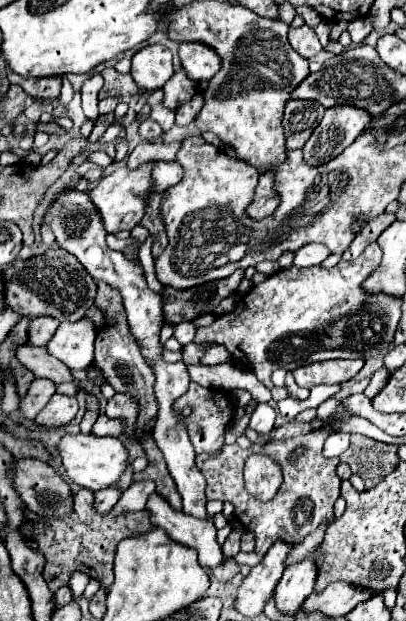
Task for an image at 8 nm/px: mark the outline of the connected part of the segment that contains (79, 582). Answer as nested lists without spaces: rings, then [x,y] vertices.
[[[74,572],[72,578],[70,578],[70,588],[72,588],[72,592],[74,592],[76,596],[82,596],[88,582],[90,582],[90,576],[88,576],[88,574],[84,574],[84,572]]]

